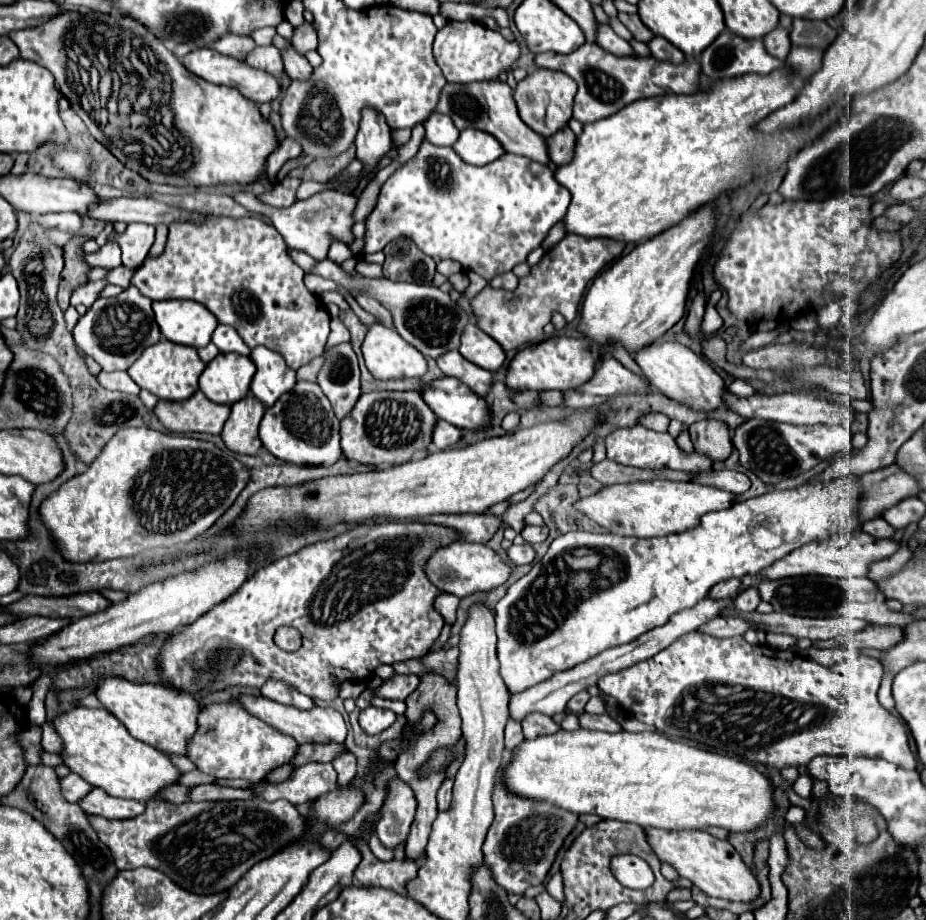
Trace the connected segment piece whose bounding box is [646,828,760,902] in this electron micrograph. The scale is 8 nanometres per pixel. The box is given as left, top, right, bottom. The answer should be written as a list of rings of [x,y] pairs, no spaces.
[[[648,828],[648,842],[662,862],[676,868],[682,878],[688,878],[704,894],[730,900],[730,902],[754,902],[760,896],[760,884],[752,870],[744,864],[742,856],[734,850],[730,842],[718,840],[704,830],[680,830],[668,832],[658,828]]]

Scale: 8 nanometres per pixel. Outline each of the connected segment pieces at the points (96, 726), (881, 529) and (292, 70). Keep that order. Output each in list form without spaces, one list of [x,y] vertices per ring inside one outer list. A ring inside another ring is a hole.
[[[72,708],[54,720],[54,728],[64,740],[64,752],[60,754],[64,764],[110,796],[130,798],[144,804],[150,800],[162,800],[160,792],[166,786],[176,784],[182,776],[166,754],[132,738],[124,724],[104,708]]]
[[[874,518],[874,520],[864,522],[864,524],[868,524],[868,534],[870,534],[870,536],[876,536],[876,538],[892,538],[894,532],[896,532],[896,530],[894,530],[888,522],[884,522],[882,518]]]
[[[288,48],[282,52],[282,60],[284,60],[284,68],[286,68],[286,74],[292,78],[292,80],[308,80],[308,76],[312,76],[312,66],[310,62],[300,56],[294,48]]]

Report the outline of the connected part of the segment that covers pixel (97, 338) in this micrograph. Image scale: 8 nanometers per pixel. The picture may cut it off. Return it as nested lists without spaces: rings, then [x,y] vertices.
[[[136,286],[126,288],[120,296],[114,298],[98,298],[84,316],[80,316],[78,324],[72,330],[76,346],[86,354],[92,356],[104,372],[114,370],[128,370],[140,354],[160,340],[160,328],[154,320],[152,300],[142,296]]]

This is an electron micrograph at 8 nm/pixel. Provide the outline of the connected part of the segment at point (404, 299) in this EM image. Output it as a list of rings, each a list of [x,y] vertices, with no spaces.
[[[328,258],[322,262],[316,262],[308,274],[316,274],[316,276],[322,276],[322,278],[328,278],[328,280],[340,284],[342,288],[346,288],[346,292],[352,298],[356,298],[356,292],[368,292],[368,296],[376,298],[380,304],[384,304],[384,308],[388,308],[392,312],[396,332],[408,344],[418,348],[418,352],[422,352],[424,356],[430,356],[430,358],[438,358],[448,350],[456,350],[460,344],[460,334],[462,334],[464,326],[468,324],[468,314],[456,302],[452,302],[446,292],[442,292],[440,288],[434,288],[434,286],[392,282],[388,278],[366,278],[360,272],[354,272],[352,276],[348,276],[348,272],[344,272],[344,268],[340,268],[340,264],[334,264]]]

